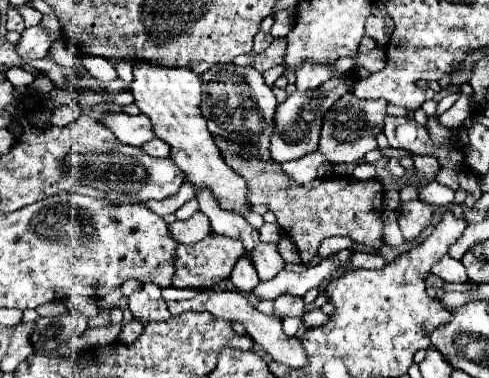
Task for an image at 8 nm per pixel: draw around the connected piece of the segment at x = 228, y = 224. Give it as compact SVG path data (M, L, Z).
M201 190L197 200L199 200L199 210L209 218L211 222L211 228L215 234L221 234L221 236L231 236L231 238L237 238L245 244L245 250L247 250L247 256L251 258L251 252L253 248L260 243L259 230L255 230L247 220L243 220L241 216L237 214L229 214L229 212L223 212L219 210L217 202L213 202L211 198L213 194L209 194L209 190Z

